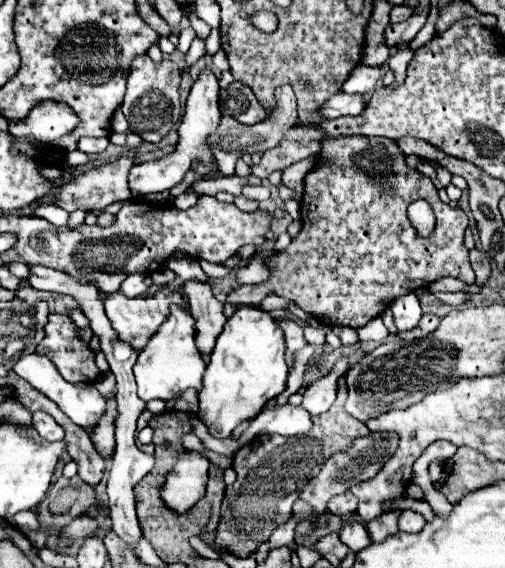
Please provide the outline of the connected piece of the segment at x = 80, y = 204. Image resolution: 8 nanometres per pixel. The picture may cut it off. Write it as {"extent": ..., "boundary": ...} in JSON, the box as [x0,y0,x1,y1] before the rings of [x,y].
{"extent":[53,157,133,211],"boundary":[[[119,157],[113,163],[105,163],[99,167],[93,167],[81,175],[75,175],[67,183],[57,183],[57,197],[53,199],[55,205],[59,205],[65,211],[91,211],[91,209],[105,209],[107,205],[115,201],[127,201],[129,199],[129,185],[127,185],[127,175],[129,169],[133,167],[133,157]]]}

